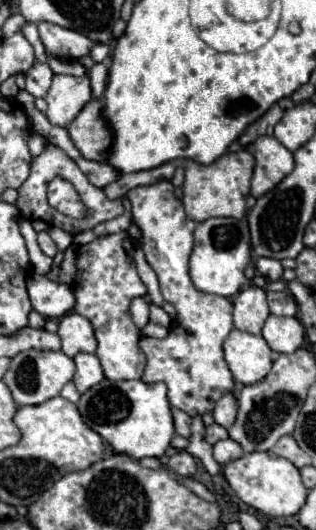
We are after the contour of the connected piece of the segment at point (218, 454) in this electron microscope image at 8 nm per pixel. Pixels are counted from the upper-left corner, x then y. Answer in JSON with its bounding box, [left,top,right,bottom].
[213,438,245,464]

